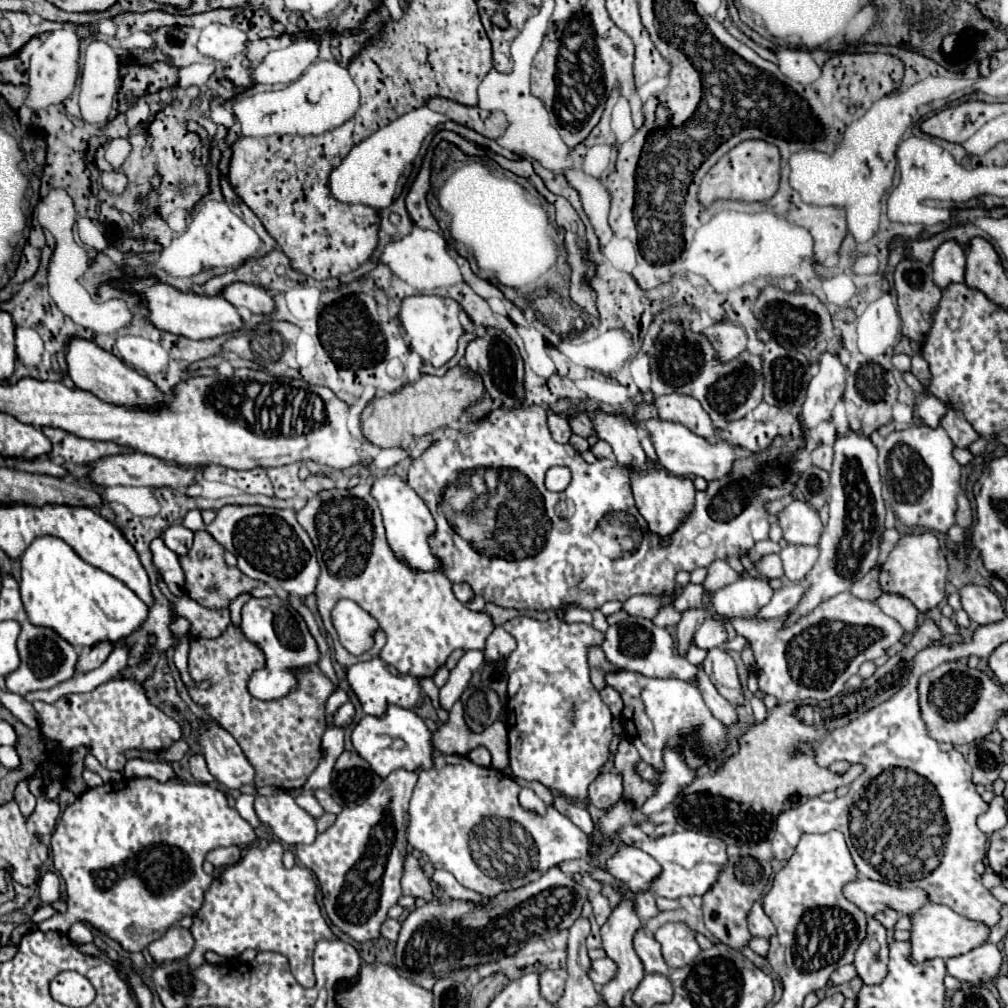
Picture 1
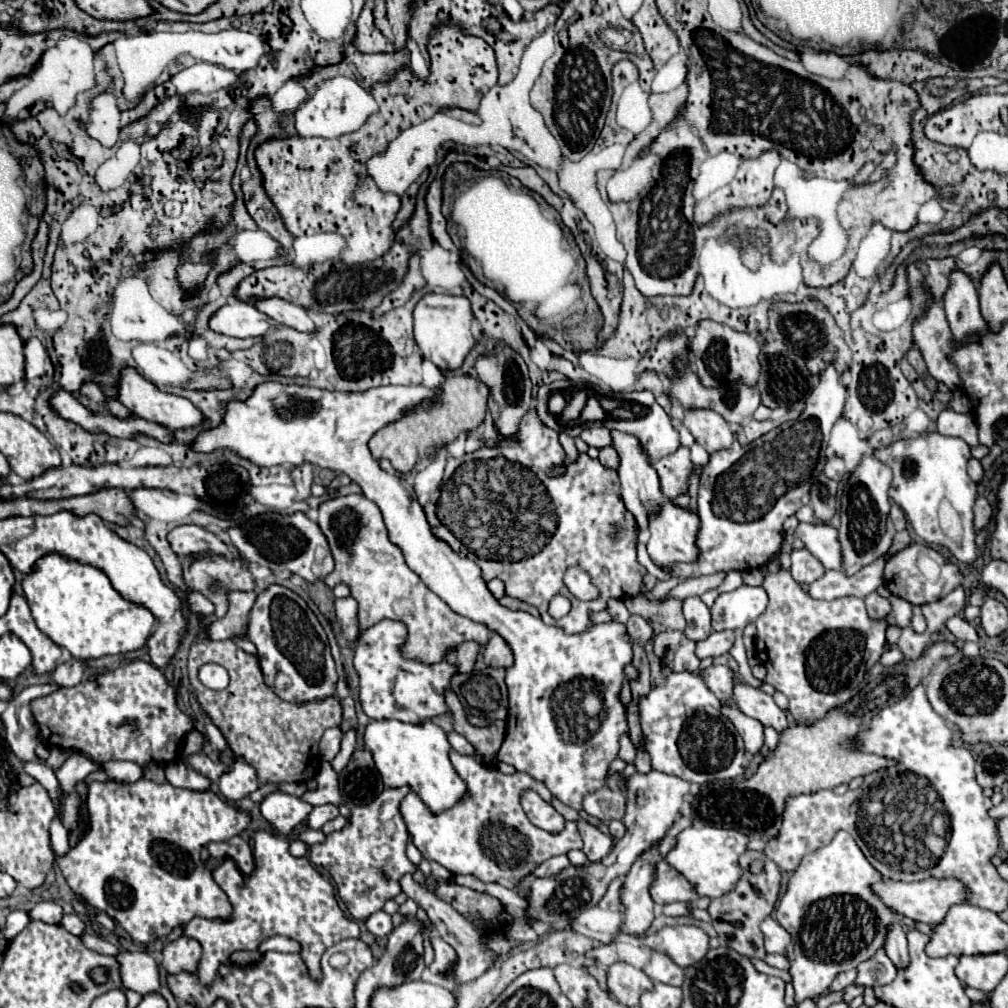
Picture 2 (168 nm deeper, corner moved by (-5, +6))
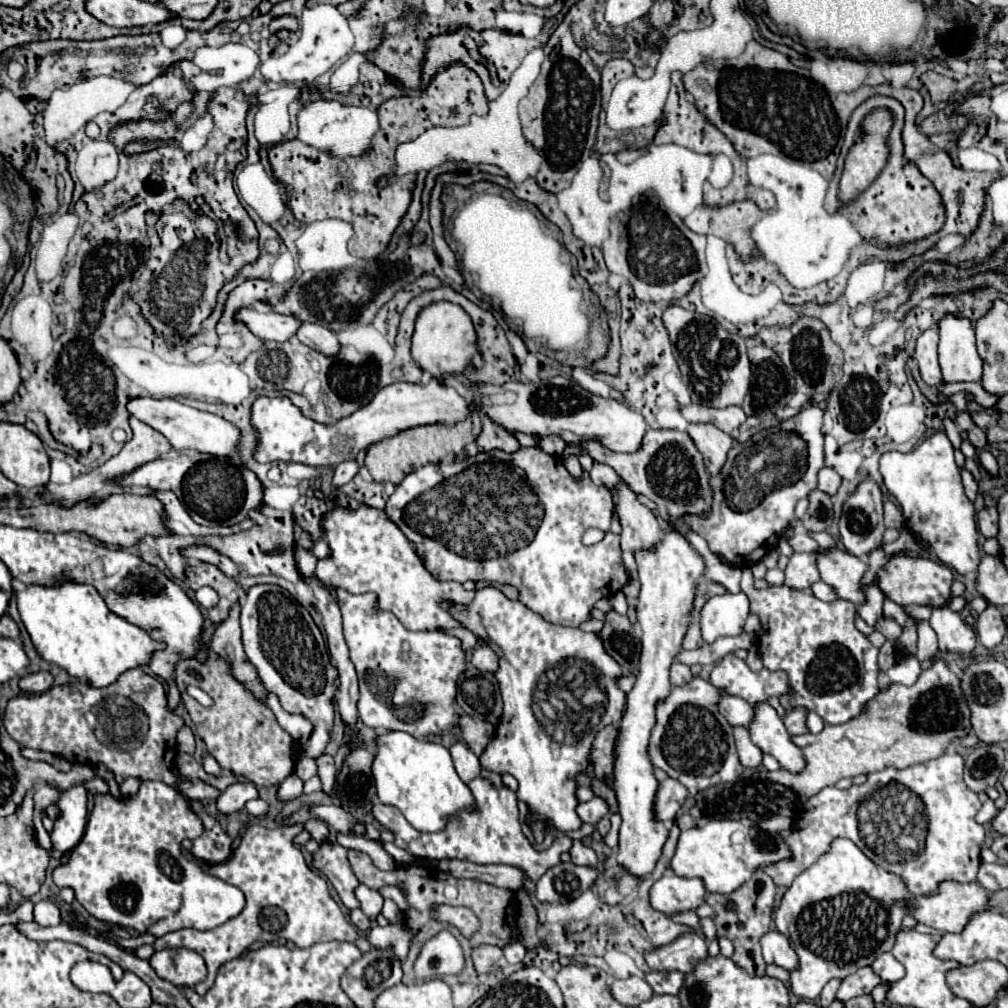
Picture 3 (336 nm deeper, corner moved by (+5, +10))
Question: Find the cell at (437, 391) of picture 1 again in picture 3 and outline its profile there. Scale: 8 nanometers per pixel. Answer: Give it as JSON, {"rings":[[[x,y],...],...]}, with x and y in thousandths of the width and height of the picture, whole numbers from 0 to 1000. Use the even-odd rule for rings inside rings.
{"rings":[[[466,411],[466,415],[462,415],[462,419],[454,419],[454,423],[417,423],[411,427],[401,427],[399,431],[393,431],[383,438],[367,442],[361,460],[367,466],[371,478],[397,480],[407,468],[423,460],[437,460],[440,452],[458,448],[466,437],[474,435],[476,427],[476,411]]]}

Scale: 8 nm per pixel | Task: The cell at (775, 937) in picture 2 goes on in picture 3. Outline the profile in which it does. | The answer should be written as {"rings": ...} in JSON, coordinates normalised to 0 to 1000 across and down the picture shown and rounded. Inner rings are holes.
{"rings":[[[764,923],[760,929],[756,929],[756,944],[760,956],[770,956],[782,964],[792,960],[792,948],[786,942],[782,931],[770,923]]]}

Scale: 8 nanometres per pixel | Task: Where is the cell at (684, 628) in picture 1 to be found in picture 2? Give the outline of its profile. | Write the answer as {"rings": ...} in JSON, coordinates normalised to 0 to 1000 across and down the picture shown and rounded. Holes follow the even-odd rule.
{"rings":[[[677,635],[675,643],[671,645],[671,651],[667,655],[667,665],[669,667],[679,667],[679,665],[685,665],[685,667],[690,667],[692,665],[692,651],[688,649],[688,643],[690,643],[690,637],[687,635]]]}

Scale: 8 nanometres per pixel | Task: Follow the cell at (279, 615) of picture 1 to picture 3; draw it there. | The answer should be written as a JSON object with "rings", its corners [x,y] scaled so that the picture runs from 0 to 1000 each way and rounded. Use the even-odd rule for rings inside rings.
{"rings":[[[270,579],[250,581],[238,607],[240,639],[246,655],[254,661],[264,683],[272,687],[286,708],[298,708],[312,720],[304,738],[298,740],[298,750],[315,752],[327,736],[331,720],[331,688],[337,681],[335,665],[327,657],[321,633],[310,611],[290,591]]]}

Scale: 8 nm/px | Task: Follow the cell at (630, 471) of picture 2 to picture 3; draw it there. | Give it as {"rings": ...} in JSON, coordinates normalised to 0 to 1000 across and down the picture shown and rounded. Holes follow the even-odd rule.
{"rings":[[[615,478],[613,484],[613,512],[617,518],[615,530],[615,544],[617,544],[617,558],[625,573],[631,573],[631,546],[647,546],[657,536],[657,526],[653,514],[647,506],[637,502],[631,496],[631,490]]]}

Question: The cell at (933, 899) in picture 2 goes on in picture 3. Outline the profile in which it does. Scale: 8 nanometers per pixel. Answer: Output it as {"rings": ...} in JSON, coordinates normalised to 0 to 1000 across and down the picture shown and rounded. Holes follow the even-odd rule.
{"rings":[[[935,875],[933,879],[933,885],[927,887],[927,889],[907,889],[903,893],[903,899],[905,899],[905,909],[919,917],[919,919],[925,919],[933,925],[954,925],[956,919],[960,917],[960,913],[968,907],[968,905],[974,905],[974,903],[984,903],[982,899],[982,889],[978,885],[976,879],[972,877],[952,877],[952,875]]]}

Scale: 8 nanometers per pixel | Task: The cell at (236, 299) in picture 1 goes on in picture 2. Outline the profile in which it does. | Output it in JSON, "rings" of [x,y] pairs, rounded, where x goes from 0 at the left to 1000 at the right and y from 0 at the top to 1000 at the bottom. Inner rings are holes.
{"rings":[[[254,294],[248,298],[248,302],[254,308],[268,313],[270,317],[274,317],[276,321],[282,321],[282,323],[288,323],[288,325],[294,325],[300,329],[308,329],[313,323],[300,304],[294,304],[282,296],[274,296],[274,294],[258,296],[258,294]]]}

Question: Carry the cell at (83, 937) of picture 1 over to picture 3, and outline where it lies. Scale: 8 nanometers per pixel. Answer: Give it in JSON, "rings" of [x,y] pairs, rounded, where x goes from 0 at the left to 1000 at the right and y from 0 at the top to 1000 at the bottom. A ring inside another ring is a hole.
{"rings":[[[40,893],[34,899],[34,915],[40,919],[58,919],[62,915],[60,903],[52,893]]]}

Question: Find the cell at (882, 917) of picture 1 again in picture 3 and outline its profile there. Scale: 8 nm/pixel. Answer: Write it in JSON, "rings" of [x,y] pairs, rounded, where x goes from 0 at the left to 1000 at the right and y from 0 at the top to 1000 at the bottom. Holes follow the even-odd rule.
{"rings":[[[885,946],[871,948],[865,956],[865,962],[869,968],[873,968],[875,974],[891,974],[897,970],[897,958]]]}

